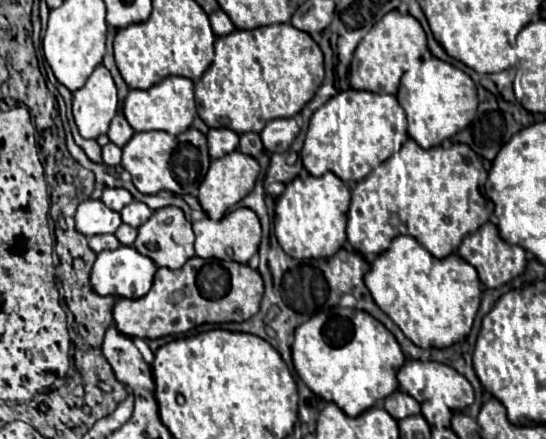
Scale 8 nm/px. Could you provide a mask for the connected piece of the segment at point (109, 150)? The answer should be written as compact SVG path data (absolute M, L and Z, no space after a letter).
M106 144L102 148L102 162L106 166L118 166L120 164L120 156L122 156L122 150L116 146L116 144Z

